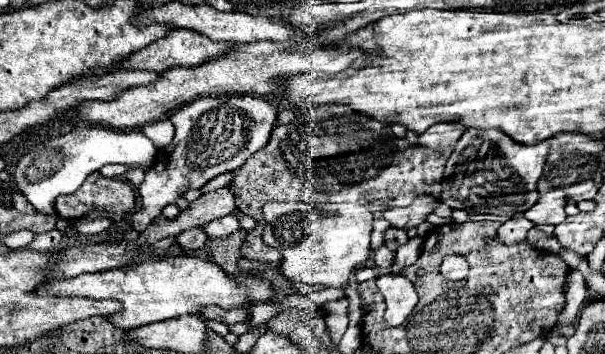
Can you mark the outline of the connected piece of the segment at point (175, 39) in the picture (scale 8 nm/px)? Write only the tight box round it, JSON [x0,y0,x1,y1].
[118,29,234,73]

